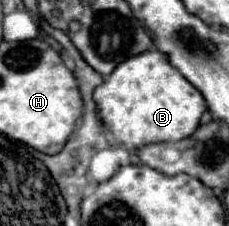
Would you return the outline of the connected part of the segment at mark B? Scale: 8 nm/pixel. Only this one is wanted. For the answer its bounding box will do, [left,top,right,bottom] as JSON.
[94,50,206,152]

